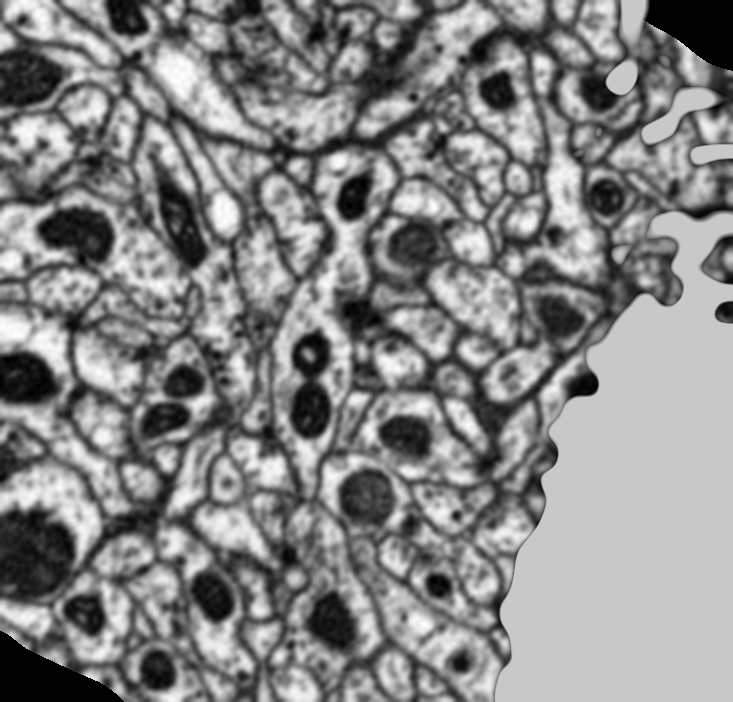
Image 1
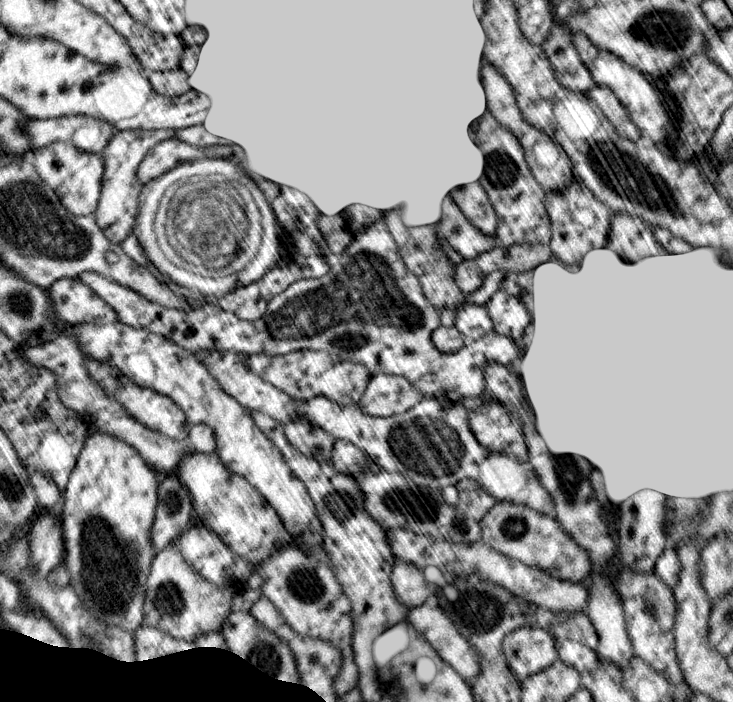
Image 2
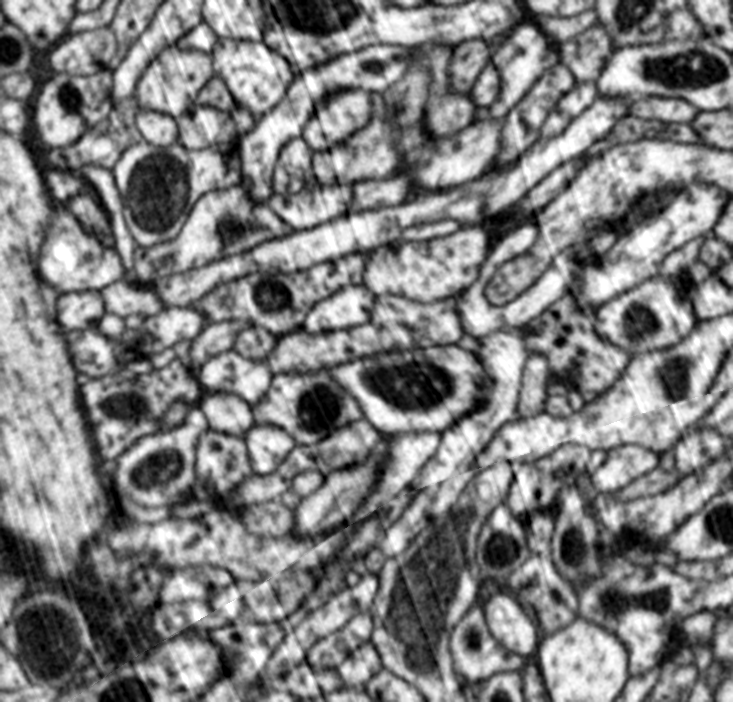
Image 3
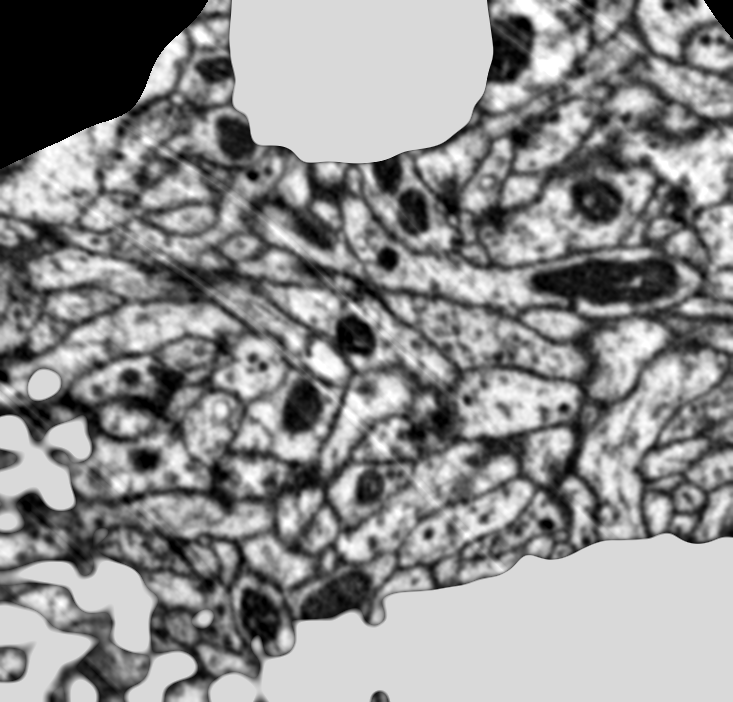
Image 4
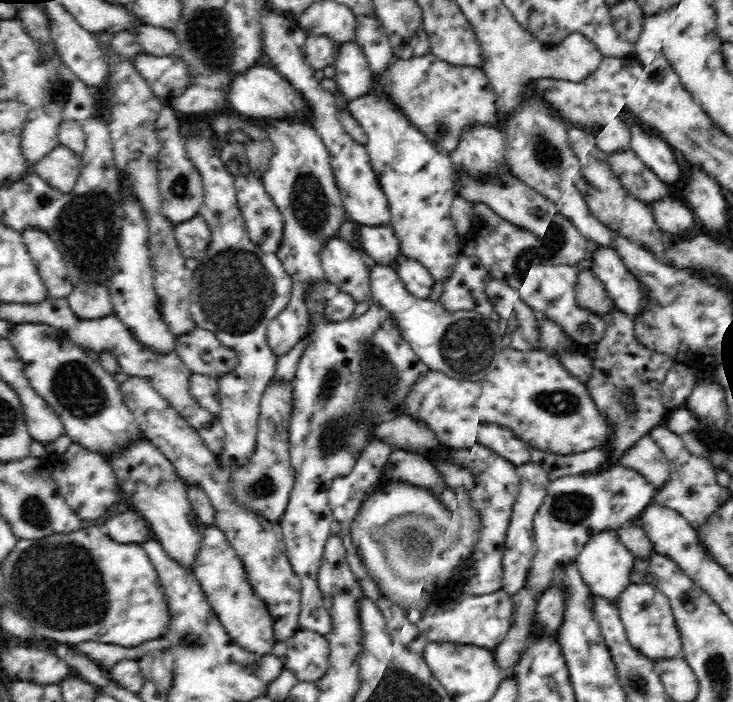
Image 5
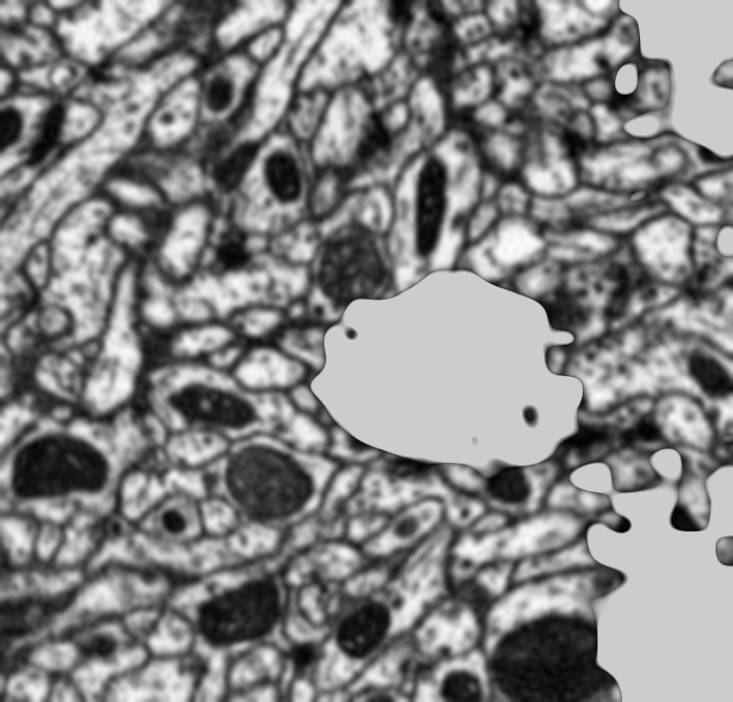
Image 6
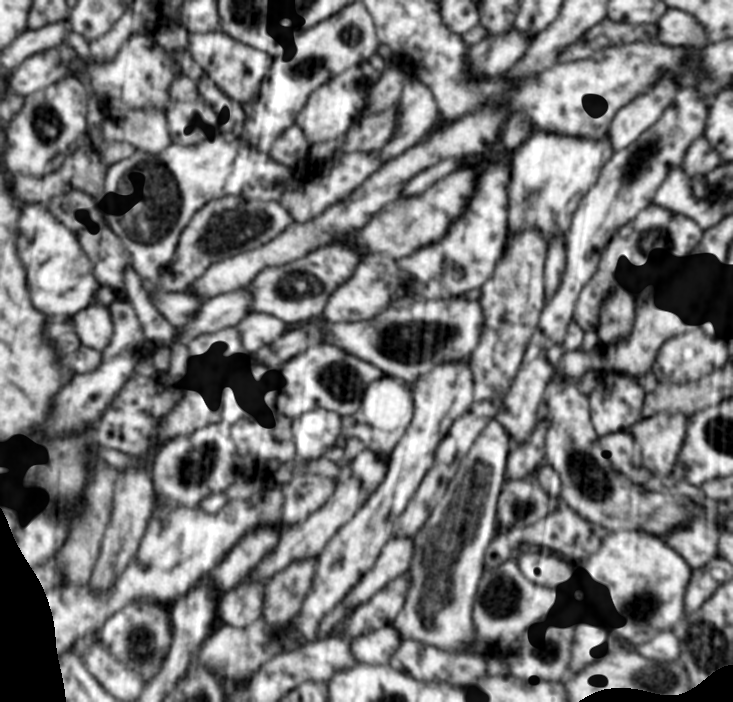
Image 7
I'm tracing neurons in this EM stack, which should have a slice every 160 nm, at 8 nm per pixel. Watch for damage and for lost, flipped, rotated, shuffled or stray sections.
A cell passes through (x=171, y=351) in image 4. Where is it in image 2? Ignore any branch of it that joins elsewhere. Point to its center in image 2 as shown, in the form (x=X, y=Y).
(x=472, y=503)

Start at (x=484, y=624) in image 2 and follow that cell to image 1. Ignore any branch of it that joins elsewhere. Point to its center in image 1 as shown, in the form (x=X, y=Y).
(x=330, y=624)

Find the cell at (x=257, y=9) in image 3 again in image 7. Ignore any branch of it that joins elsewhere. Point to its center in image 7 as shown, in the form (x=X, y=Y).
(x=201, y=13)

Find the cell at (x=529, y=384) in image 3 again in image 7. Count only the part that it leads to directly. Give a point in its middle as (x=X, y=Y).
(x=555, y=262)

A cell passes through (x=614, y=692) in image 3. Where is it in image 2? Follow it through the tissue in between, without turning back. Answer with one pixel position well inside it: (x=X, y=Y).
(x=111, y=500)

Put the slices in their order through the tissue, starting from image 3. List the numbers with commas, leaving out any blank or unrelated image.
3, 7, 4, 1, 6, 5, 2

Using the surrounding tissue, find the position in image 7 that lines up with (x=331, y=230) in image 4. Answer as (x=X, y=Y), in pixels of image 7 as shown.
(x=487, y=469)

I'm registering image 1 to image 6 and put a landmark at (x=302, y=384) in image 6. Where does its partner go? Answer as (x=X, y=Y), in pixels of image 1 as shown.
(x=384, y=382)

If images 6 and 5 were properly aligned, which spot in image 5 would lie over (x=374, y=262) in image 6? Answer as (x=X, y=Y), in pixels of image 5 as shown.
(x=477, y=373)

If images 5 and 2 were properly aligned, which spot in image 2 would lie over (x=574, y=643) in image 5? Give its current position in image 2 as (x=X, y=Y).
(x=117, y=66)

